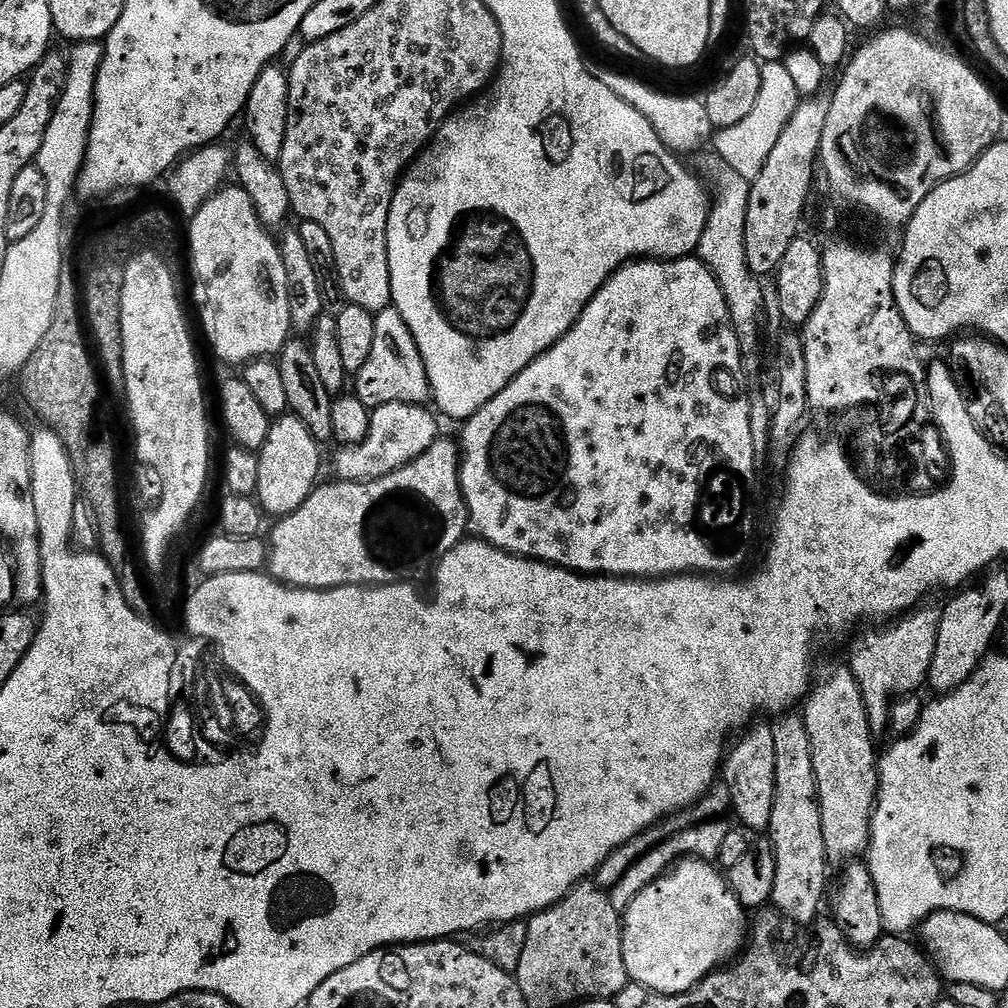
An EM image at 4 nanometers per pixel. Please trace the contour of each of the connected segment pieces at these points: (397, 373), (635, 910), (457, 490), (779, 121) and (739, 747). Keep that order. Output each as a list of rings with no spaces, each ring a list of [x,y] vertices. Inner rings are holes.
[[[394,307],[375,313],[374,347],[366,366],[355,373],[354,395],[369,408],[375,410],[387,404],[419,404],[427,405],[432,400],[430,378],[426,374],[426,366],[422,362],[422,354],[418,350],[418,342],[414,342],[414,334],[410,334],[410,326],[402,319],[402,314]]]
[[[695,858],[681,859],[668,869],[665,876],[658,878],[650,886],[646,886],[646,890],[639,892],[634,898],[634,902],[630,902],[628,909],[622,913],[622,927],[624,929],[622,934],[622,958],[626,958],[626,970],[628,971],[629,981],[633,984],[641,984],[650,990],[661,992],[667,996],[689,992],[694,986],[698,986],[698,982],[706,979],[710,973],[717,971],[721,966],[727,965],[745,947],[746,920],[744,924],[744,916],[746,916],[746,910],[740,905],[740,899],[732,893],[732,887],[729,886],[719,867],[713,866],[707,860]]]
[[[438,438],[425,452],[418,454],[418,458],[414,458],[406,466],[402,466],[377,480],[336,480],[331,482],[332,484],[321,483],[310,494],[310,498],[306,498],[306,502],[302,502],[302,506],[298,506],[298,510],[294,510],[294,514],[281,516],[273,523],[276,525],[272,528],[272,537],[267,537],[266,540],[268,545],[266,568],[272,579],[287,584],[289,588],[341,588],[347,584],[375,586],[378,584],[417,582],[416,580],[422,579],[427,572],[429,575],[440,563],[442,557],[450,550],[454,550],[454,546],[465,539],[468,532],[468,507],[464,501],[464,491],[460,485],[461,455],[460,445],[455,439]]]
[[[783,62],[764,64],[762,90],[758,93],[758,99],[750,110],[750,115],[742,118],[742,122],[737,122],[734,126],[719,129],[710,141],[711,147],[719,156],[726,158],[726,162],[730,162],[730,167],[738,170],[742,178],[750,182],[756,180],[758,174],[762,174],[762,166],[766,166],[766,160],[773,153],[782,130],[786,130],[786,122],[794,118],[794,110],[798,110],[801,99]]]
[[[771,723],[755,724],[741,731],[740,741],[727,749],[722,760],[722,780],[729,784],[730,812],[740,819],[739,827],[752,834],[764,834],[770,826],[770,814],[774,814],[774,734]]]

